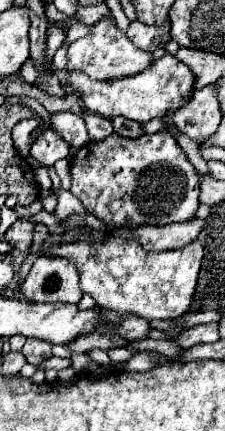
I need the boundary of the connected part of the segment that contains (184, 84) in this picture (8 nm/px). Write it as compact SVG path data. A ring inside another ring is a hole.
M164 54L160 60L154 60L152 66L148 66L146 70L134 76L124 76L124 78L114 78L114 80L92 80L82 70L70 70L68 78L70 78L68 88L80 94L80 104L84 108L104 118L126 116L134 122L148 122L154 116L162 118L166 116L168 110L180 108L184 100L192 94L190 92L192 72L172 54Z

